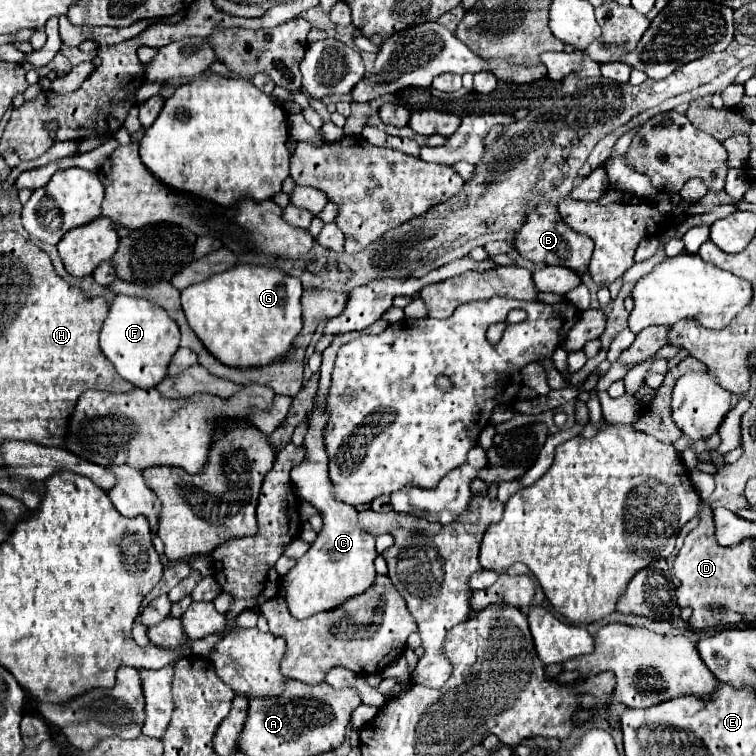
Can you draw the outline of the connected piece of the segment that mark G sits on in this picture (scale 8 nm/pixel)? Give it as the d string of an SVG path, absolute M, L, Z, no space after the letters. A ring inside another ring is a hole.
M238 265L182 291L190 329L210 355L228 367L264 367L282 359L302 331L302 285L278 269Z

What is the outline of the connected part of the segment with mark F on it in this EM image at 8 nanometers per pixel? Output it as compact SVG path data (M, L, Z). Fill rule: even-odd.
M116 295L108 319L100 331L100 349L114 363L122 379L140 389L156 387L166 377L170 359L174 357L178 345L180 329L168 313L162 311L162 307L150 303L148 299Z

